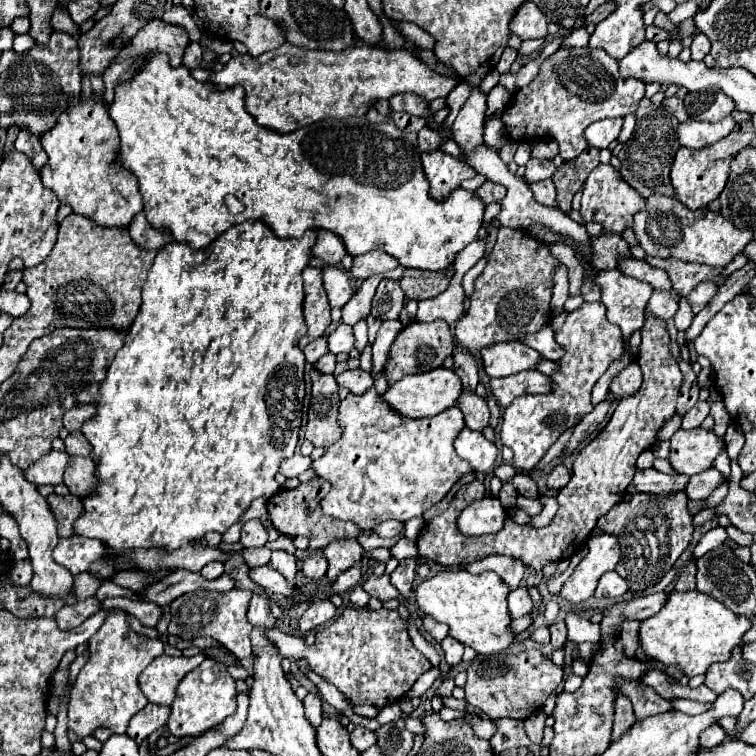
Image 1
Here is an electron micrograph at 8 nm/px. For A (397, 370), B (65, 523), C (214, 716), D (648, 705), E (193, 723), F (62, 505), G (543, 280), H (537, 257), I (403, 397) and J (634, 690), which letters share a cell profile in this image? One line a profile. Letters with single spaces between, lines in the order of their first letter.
A
B F
C E
D J
G H
I

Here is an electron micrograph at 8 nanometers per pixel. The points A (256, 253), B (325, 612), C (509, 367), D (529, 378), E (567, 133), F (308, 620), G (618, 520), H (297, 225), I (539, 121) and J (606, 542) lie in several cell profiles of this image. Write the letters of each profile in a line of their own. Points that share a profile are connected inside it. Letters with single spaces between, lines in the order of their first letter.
A
B F
C
D
E I
G
H
J

